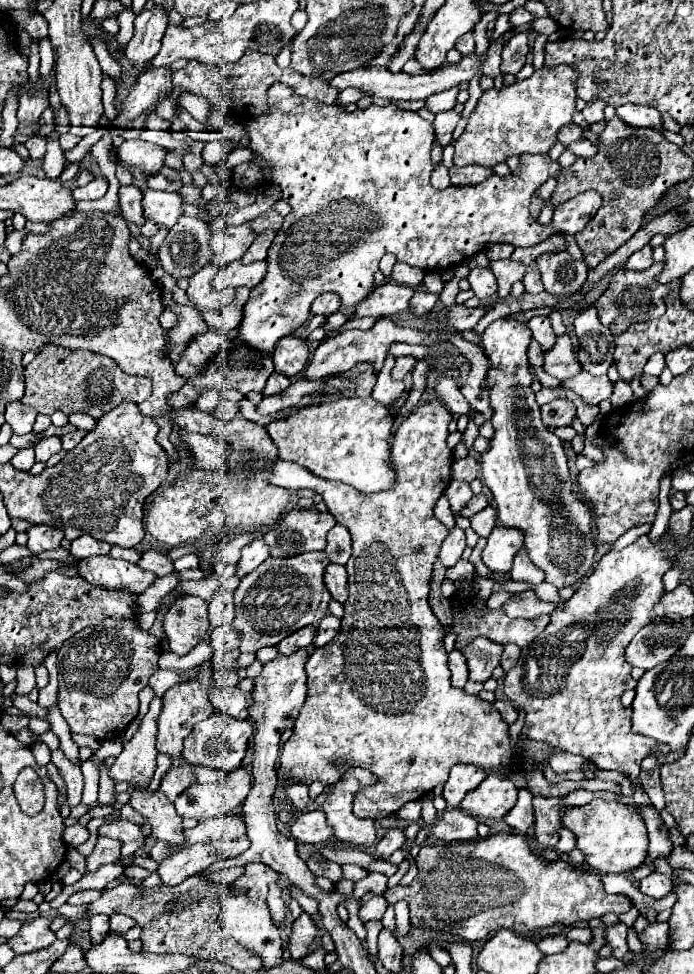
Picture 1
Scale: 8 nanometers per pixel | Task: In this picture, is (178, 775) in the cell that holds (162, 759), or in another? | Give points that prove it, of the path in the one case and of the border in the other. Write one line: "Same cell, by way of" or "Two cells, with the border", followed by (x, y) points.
Two cells, with the border (159, 789), (159, 786), (161, 786), (161, 780), (163, 780), (163, 776), (165, 776), (165, 774), (167, 774), (167, 772), (172, 767)

